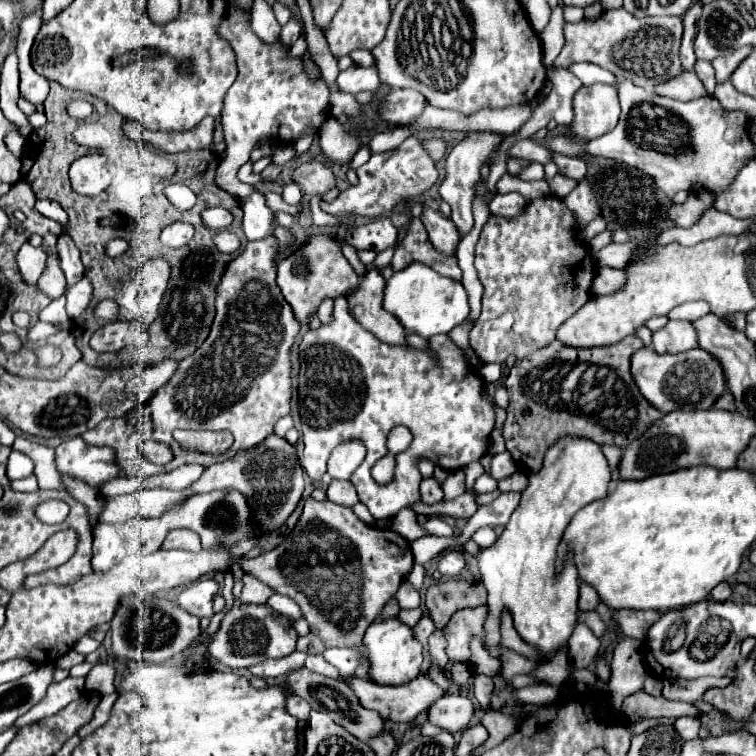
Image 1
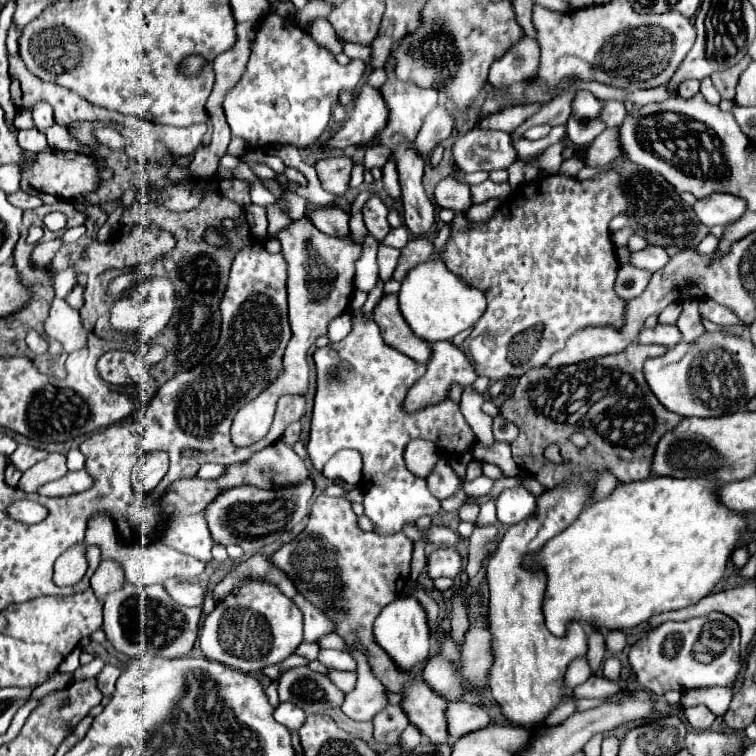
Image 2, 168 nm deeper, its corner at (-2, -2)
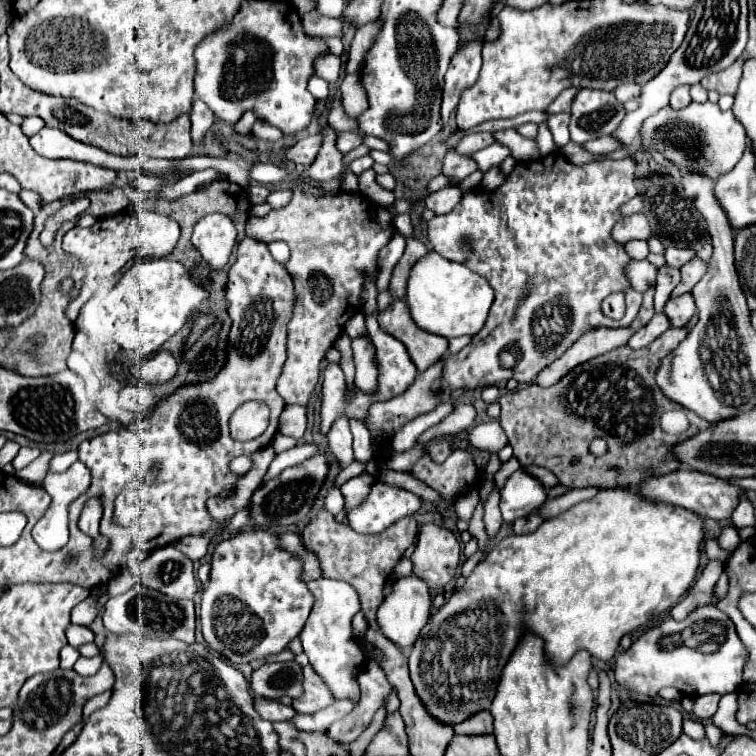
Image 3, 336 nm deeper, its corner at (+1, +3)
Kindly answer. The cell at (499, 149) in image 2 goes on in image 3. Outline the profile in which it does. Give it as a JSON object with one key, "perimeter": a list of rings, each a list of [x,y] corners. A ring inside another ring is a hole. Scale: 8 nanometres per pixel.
{"perimeter":[[[448,149],[446,157],[444,157],[444,171],[442,173],[454,179],[452,185],[460,183],[466,175],[474,173],[476,169],[478,169],[478,165],[472,159],[472,155],[460,155],[456,149]]]}

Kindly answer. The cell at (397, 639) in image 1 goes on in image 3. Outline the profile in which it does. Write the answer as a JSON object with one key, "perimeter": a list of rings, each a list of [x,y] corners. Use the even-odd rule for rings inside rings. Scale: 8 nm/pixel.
{"perimeter":[[[410,575],[410,577],[402,577],[394,583],[394,589],[390,595],[384,597],[382,605],[378,607],[378,627],[380,631],[394,643],[398,645],[402,651],[410,651],[416,643],[416,639],[420,637],[422,627],[428,623],[430,619],[430,605],[432,605],[432,597],[428,593],[428,585],[422,583],[418,577]]]}

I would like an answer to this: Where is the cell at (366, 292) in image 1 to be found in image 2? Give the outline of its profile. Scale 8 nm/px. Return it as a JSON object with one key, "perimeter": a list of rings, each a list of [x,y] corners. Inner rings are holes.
{"perimeter":[[[383,296],[383,300],[377,304],[373,318],[377,326],[381,328],[383,340],[391,344],[395,350],[407,354],[419,364],[427,364],[431,358],[431,346],[417,338],[413,330],[409,330],[409,324],[405,318],[401,318],[401,310],[397,306],[397,296]]]}

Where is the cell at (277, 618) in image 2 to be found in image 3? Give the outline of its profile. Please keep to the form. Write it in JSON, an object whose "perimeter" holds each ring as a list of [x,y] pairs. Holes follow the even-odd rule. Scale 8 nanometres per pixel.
{"perimeter":[[[266,531],[224,537],[214,549],[210,581],[202,593],[200,609],[202,635],[210,649],[222,653],[234,665],[264,659],[286,649],[288,643],[300,635],[314,603],[314,597],[310,597],[306,585],[300,581],[300,571],[300,561],[296,561],[288,551],[278,549],[276,537]]]}

